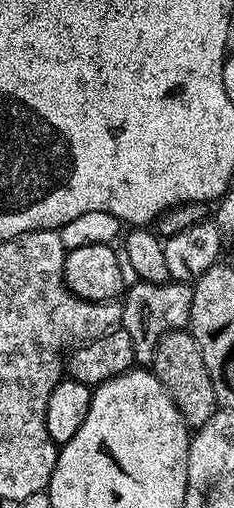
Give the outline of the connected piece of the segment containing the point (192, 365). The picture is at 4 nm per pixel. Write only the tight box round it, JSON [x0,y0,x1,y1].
[151,329,218,427]

